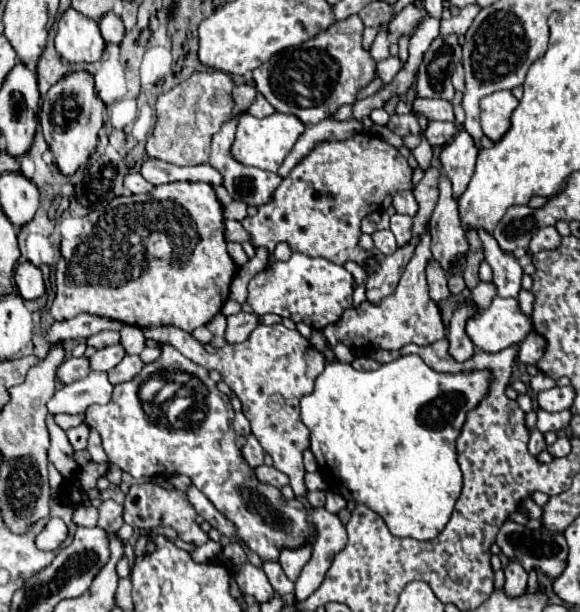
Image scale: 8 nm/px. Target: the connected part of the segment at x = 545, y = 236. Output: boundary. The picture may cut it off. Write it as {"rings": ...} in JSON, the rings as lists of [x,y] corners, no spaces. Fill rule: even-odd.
{"rings":[[[547,226],[547,228],[541,228],[541,230],[531,238],[529,250],[535,254],[535,252],[541,252],[541,250],[555,250],[559,244],[561,244],[561,236],[559,236],[559,232],[555,230],[555,226]]]}

